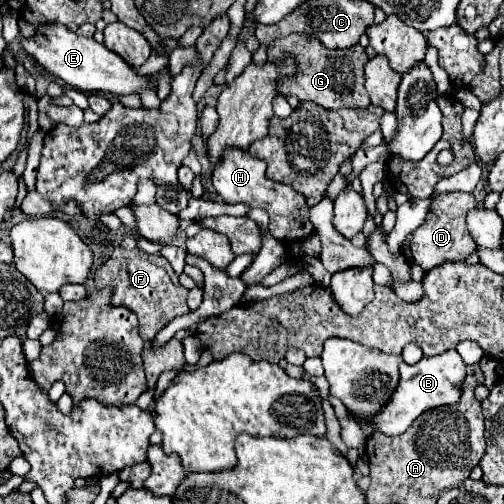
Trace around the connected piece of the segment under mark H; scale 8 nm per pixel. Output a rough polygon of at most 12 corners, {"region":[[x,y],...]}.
{"region":[[224,150],[212,186],[226,204],[266,210],[270,234],[294,242],[312,226],[304,196],[266,178],[266,164]]}

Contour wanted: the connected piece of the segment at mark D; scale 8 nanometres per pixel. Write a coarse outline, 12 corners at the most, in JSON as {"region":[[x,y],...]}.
{"region":[[472,194],[432,196],[406,258],[426,272],[468,258]]}

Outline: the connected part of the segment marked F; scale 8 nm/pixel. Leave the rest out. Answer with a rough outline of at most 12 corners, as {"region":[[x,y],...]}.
{"region":[[126,236],[94,272],[150,342],[188,314],[188,290],[160,254]]}

